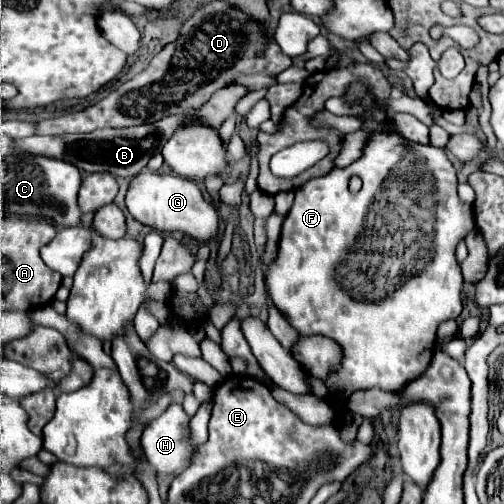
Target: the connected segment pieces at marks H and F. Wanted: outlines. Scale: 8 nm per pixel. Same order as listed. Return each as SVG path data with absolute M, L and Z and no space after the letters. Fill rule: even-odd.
M169 404L169 410L165 410L165 414L161 414L153 422L149 422L149 426L145 426L141 434L141 448L145 452L145 458L159 476L179 474L189 464L189 458L195 450L191 444L187 444L187 440L189 440L189 416L183 412L179 404Z
M363 82L349 84L349 90L345 92L345 98L351 104L359 104L359 106L365 108L365 112L361 112L359 118L363 120L363 130L373 130L373 138L369 138L369 146L365 146L365 154L361 154L361 158L357 162L349 164L347 168L333 168L329 174L325 174L321 178L311 178L301 188L295 190L295 202L291 206L289 214L285 216L281 236L279 236L279 244L277 244L277 254L275 254L273 262L263 272L263 280L265 280L265 288L269 292L269 298L273 300L273 304L283 314L287 314L289 324L293 328L297 328L299 334L303 334L303 336L307 336L307 334L323 334L323 336L329 336L329 338L337 340L343 346L341 370L337 374L331 374L325 380L329 392L331 394L337 392L343 398L347 398L355 390L377 388L377 386L381 390L397 390L397 388L413 382L415 378L419 378L425 372L425 368L429 366L431 356L433 356L431 350L435 348L437 326L443 320L457 318L461 314L461 306L463 306L461 304L461 292L463 292L465 282L463 282L461 266L455 260L455 248L475 228L473 208L459 200L459 196L457 196L457 174L455 174L453 164L447 160L445 152L441 148L435 148L435 146L421 146L417 142L405 142L405 138L401 138L399 134L381 134L381 118L385 118L387 112L383 112L379 108L379 102L375 100L371 90ZM353 174L357 174L363 180L363 188L357 194L353 194L349 190L349 178Z

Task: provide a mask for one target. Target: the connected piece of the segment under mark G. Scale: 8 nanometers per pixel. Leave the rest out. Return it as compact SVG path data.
M143 170L131 180L125 196L125 204L135 220L155 230L161 230L161 232L177 230L203 244L209 244L219 236L219 222L221 222L219 214L209 202L205 202L195 180Z

